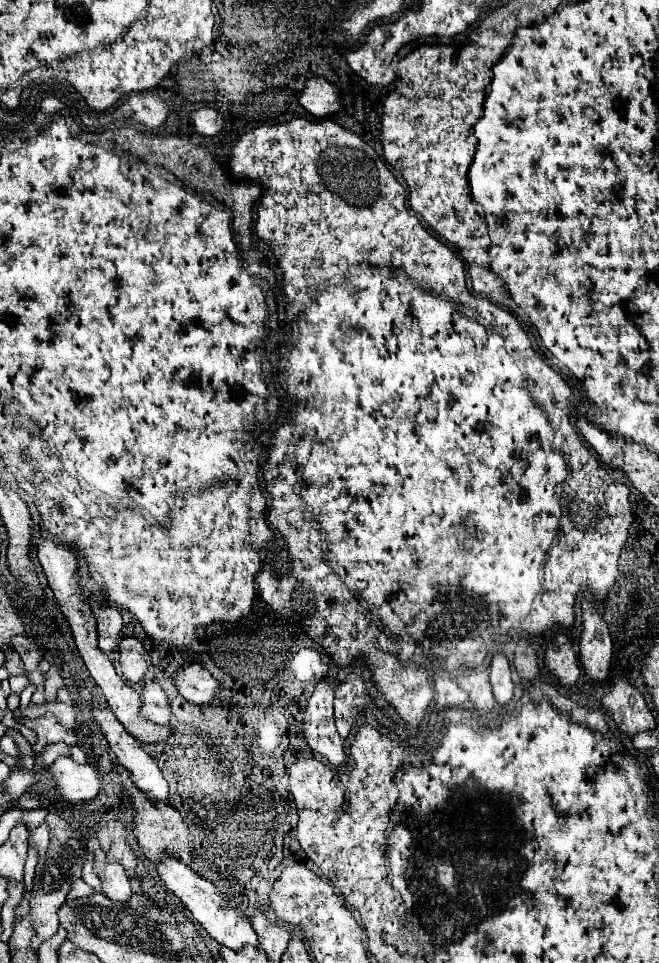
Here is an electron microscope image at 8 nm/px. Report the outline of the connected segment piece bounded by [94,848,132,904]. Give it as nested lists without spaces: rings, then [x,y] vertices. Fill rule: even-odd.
[[[102,848],[94,852],[94,872],[102,880],[102,894],[108,896],[116,904],[126,904],[132,896],[130,880],[120,864],[106,862],[106,854]]]

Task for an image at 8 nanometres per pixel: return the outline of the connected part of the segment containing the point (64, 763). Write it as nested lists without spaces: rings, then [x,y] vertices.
[[[58,758],[48,770],[56,780],[56,796],[66,802],[92,800],[100,790],[100,778],[90,764],[76,764],[72,758]]]

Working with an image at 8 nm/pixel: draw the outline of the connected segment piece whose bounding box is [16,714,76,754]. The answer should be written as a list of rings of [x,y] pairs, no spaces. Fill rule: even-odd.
[[[50,714],[40,716],[40,718],[16,718],[16,722],[28,726],[32,732],[36,732],[36,744],[32,744],[34,754],[40,754],[44,750],[44,746],[48,746],[52,742],[64,742],[68,746],[76,744],[74,732],[64,728],[62,724],[58,724],[54,720],[54,716],[50,716]]]

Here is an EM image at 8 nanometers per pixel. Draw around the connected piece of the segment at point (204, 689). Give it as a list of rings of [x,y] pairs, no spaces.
[[[188,664],[174,680],[180,696],[192,704],[208,704],[216,696],[216,680],[200,664]]]

